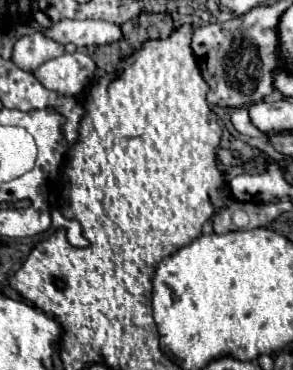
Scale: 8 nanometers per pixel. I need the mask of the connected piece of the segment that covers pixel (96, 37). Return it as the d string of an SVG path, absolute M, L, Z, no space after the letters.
M62 19L54 23L50 31L44 31L46 37L58 43L74 43L76 47L94 47L94 45L110 45L118 43L122 35L122 27L110 21L70 21Z

